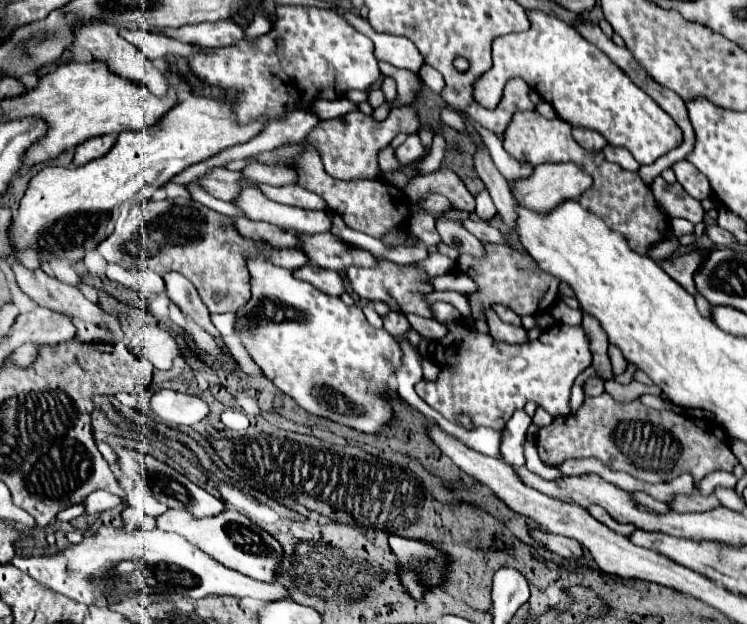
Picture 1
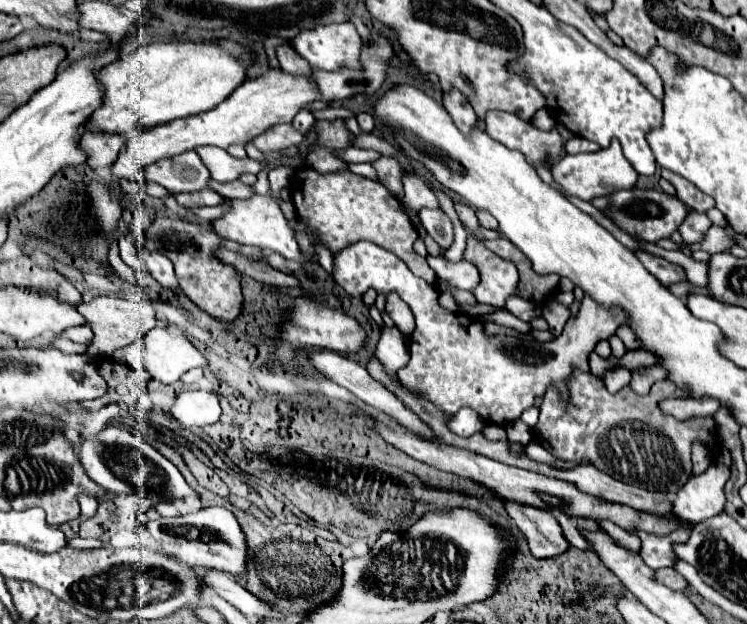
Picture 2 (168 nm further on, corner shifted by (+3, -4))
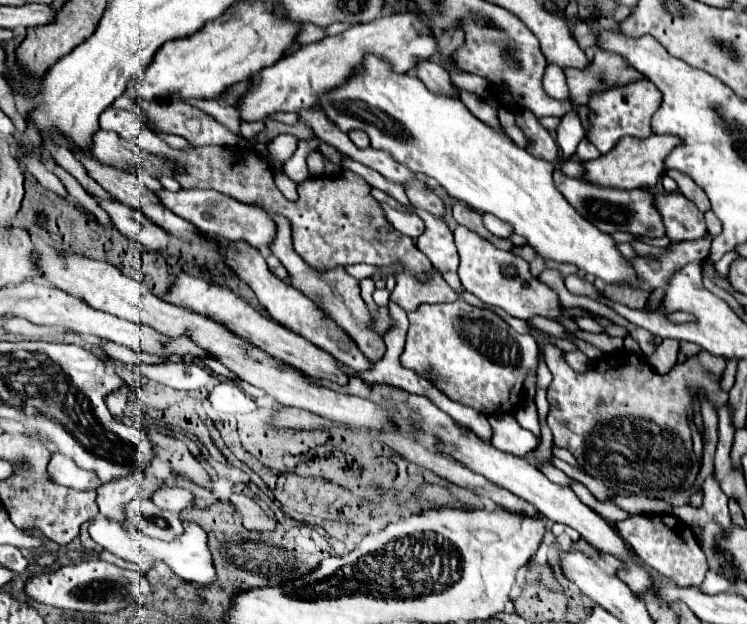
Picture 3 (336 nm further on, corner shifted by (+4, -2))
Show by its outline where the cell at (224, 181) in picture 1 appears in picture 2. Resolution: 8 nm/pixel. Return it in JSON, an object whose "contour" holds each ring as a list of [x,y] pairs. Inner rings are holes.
{"contour":[[[195,151],[179,153],[179,157],[167,157],[163,161],[155,161],[155,165],[147,165],[143,169],[143,179],[165,187],[171,193],[181,191],[199,191],[209,183],[209,169],[203,165]]]}

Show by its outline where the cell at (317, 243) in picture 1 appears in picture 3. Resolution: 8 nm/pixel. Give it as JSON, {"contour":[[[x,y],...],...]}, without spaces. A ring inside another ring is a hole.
{"contour":[[[188,189],[180,193],[160,191],[160,201],[178,217],[194,223],[202,233],[212,237],[224,237],[228,241],[246,241],[256,249],[268,249],[276,239],[276,223],[268,211],[258,205],[242,203],[214,189]]]}

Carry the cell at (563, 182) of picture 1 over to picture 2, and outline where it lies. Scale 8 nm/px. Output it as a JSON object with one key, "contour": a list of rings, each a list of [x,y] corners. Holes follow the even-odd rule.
{"contour":[[[611,141],[611,147],[601,149],[597,153],[581,153],[581,155],[565,155],[565,159],[557,161],[551,169],[555,181],[567,191],[567,195],[579,197],[583,201],[591,201],[595,197],[611,195],[619,189],[631,189],[637,183],[637,173],[631,163],[625,159],[619,141]]]}

